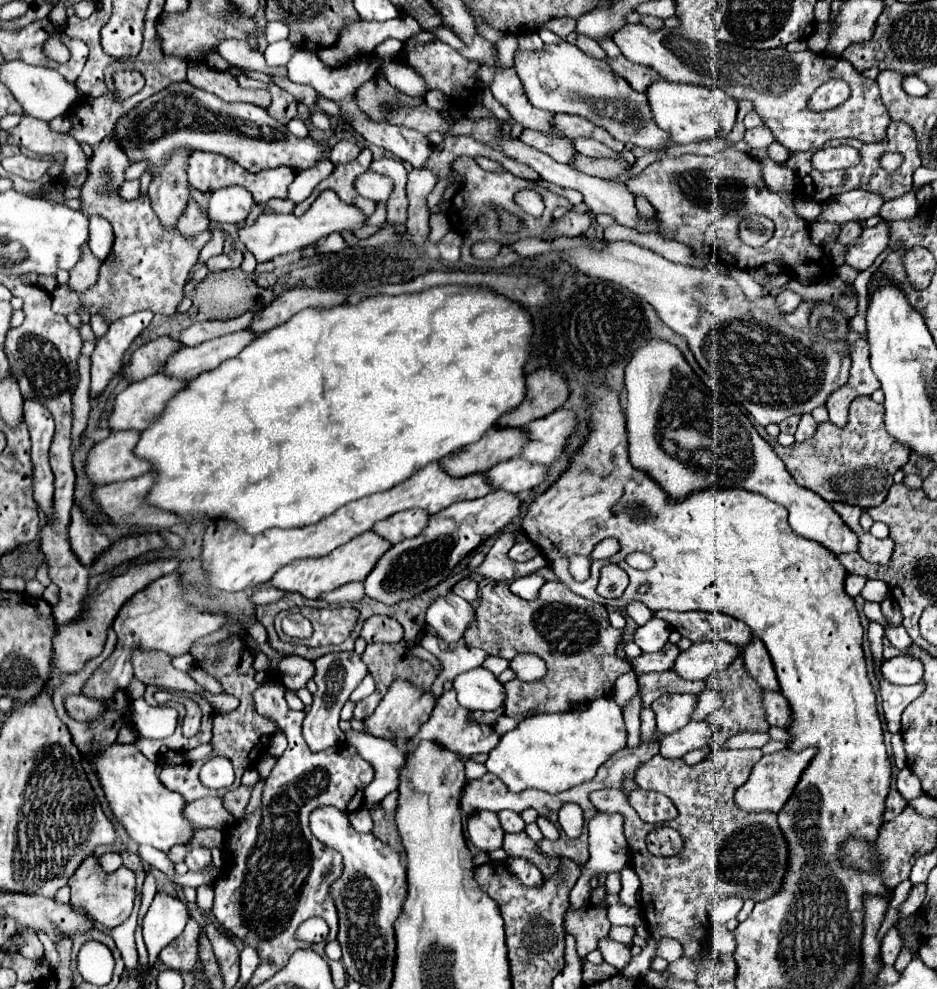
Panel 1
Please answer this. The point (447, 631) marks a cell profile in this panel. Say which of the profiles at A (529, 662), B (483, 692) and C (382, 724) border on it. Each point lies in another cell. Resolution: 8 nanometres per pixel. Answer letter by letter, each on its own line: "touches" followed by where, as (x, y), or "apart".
A: apart
B: apart
C: apart

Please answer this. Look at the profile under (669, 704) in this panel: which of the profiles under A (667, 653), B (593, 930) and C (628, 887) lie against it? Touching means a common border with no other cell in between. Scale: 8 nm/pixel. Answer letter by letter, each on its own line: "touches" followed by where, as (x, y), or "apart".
A: apart
B: apart
C: apart

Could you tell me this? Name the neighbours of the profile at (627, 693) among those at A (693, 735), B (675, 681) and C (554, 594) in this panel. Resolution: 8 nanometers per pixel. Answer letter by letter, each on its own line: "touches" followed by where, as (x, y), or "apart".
A: apart
B: touches (638, 684)
C: touches (616, 679)

